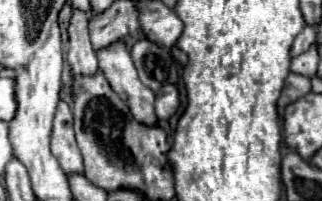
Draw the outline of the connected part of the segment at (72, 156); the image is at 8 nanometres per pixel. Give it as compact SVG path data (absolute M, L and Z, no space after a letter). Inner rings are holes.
M66 102L58 104L56 116L54 116L54 128L50 138L52 154L58 158L64 172L82 172L82 156L74 140L72 130L72 110Z

